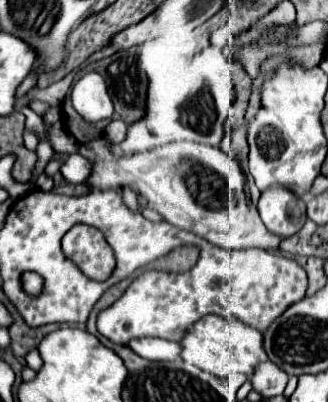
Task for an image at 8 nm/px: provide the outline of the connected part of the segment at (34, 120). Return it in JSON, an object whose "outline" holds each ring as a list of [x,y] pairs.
{"outline":[[[29,102],[21,108],[21,112],[27,116],[27,126],[25,126],[25,128],[31,128],[31,130],[35,130],[35,132],[39,134],[39,138],[45,138],[45,136],[47,136],[47,128],[45,128],[45,124],[43,124],[43,118],[31,110]]]}

